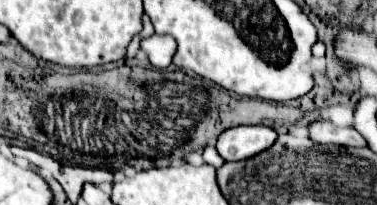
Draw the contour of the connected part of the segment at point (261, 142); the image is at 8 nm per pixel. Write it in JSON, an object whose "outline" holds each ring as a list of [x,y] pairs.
{"outline":[[[235,126],[225,130],[217,140],[217,152],[227,160],[245,160],[267,150],[277,138],[269,126]]]}

